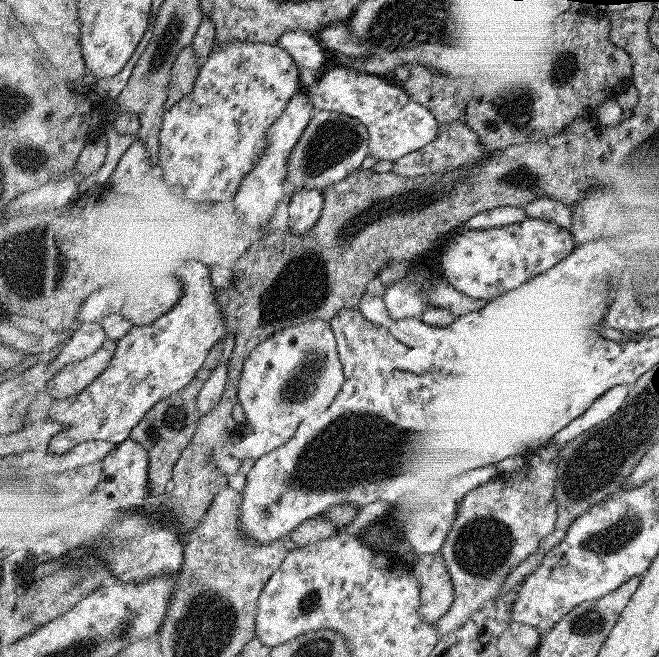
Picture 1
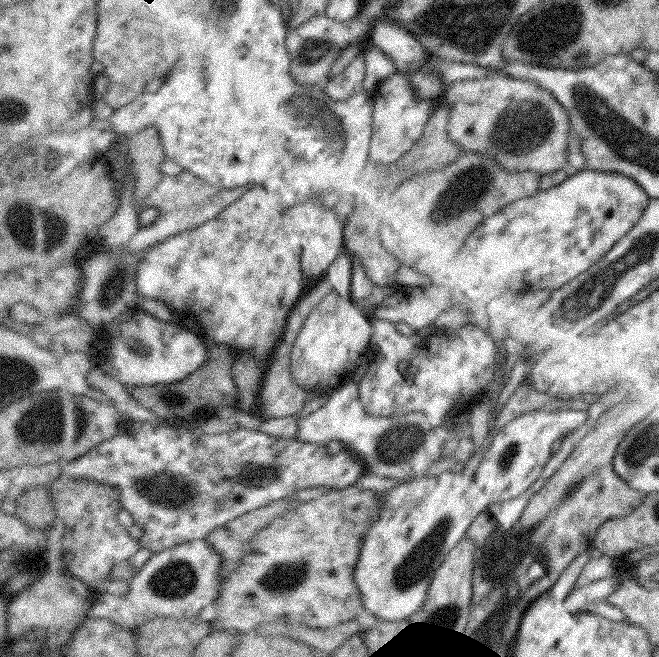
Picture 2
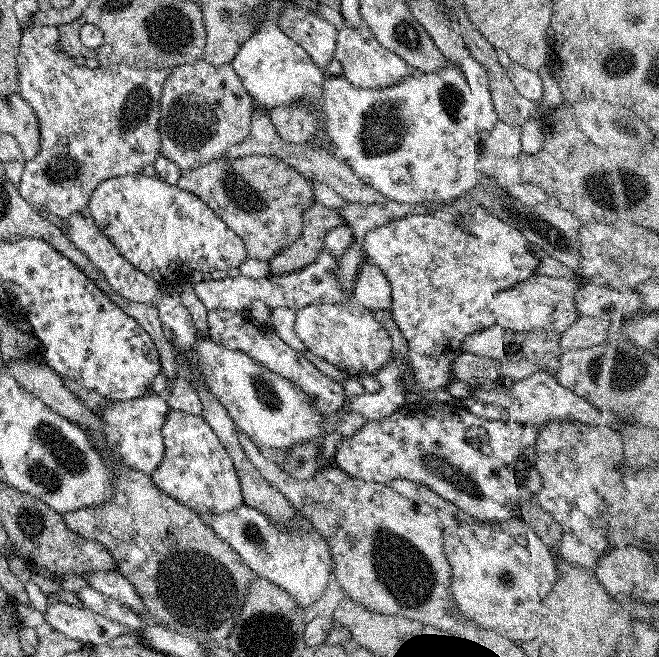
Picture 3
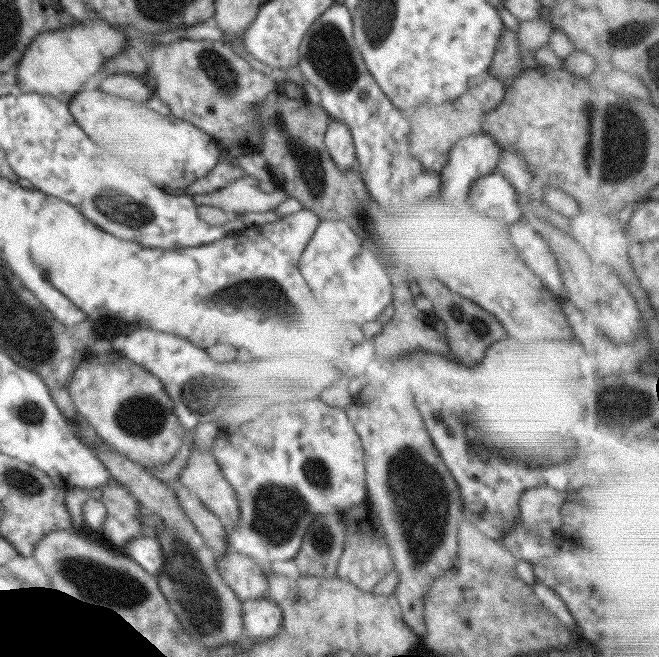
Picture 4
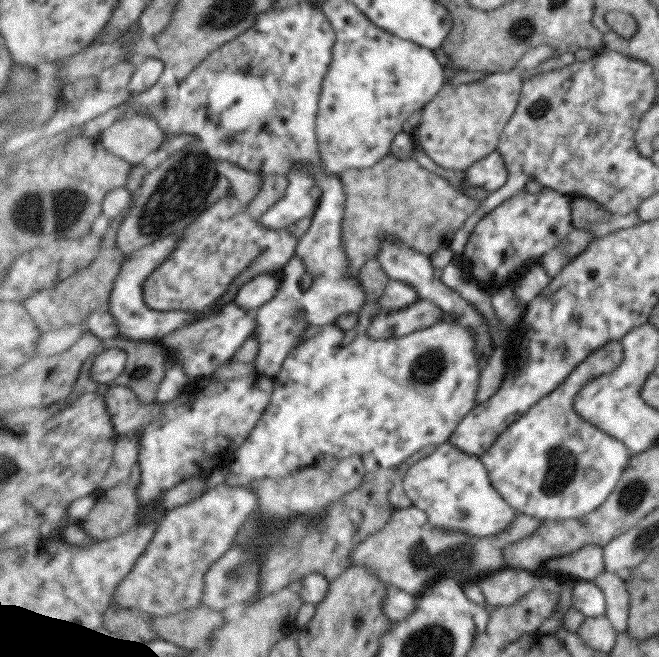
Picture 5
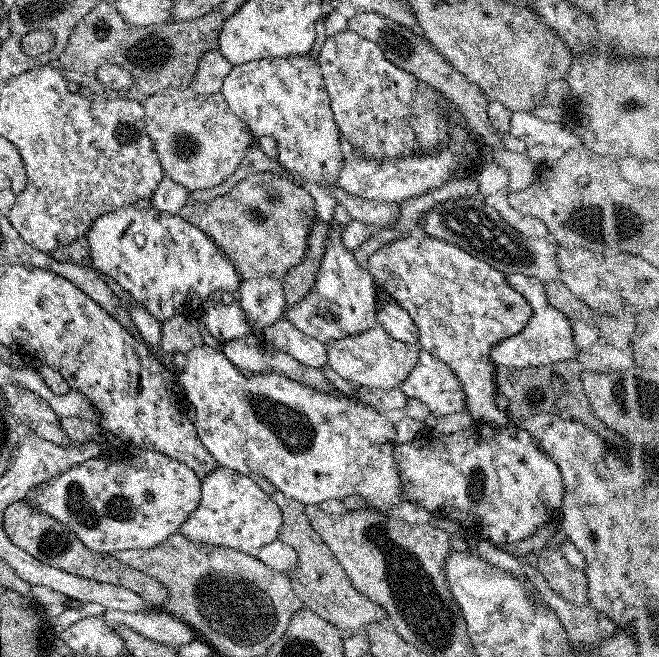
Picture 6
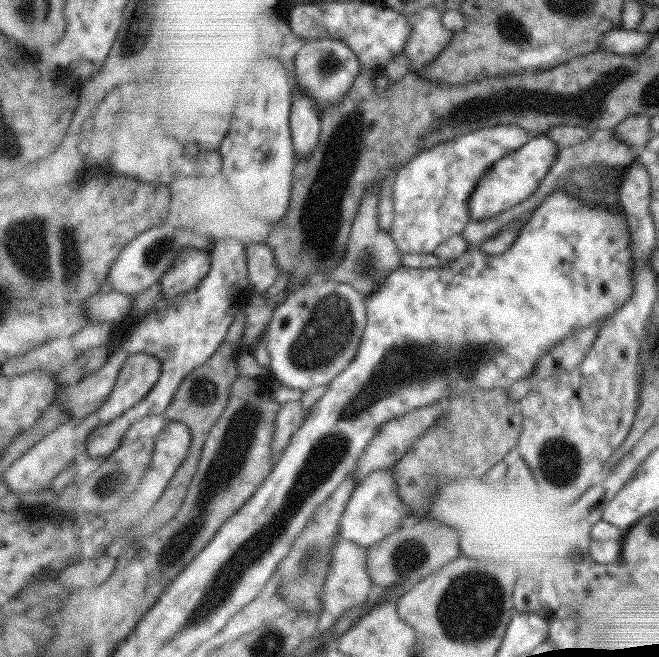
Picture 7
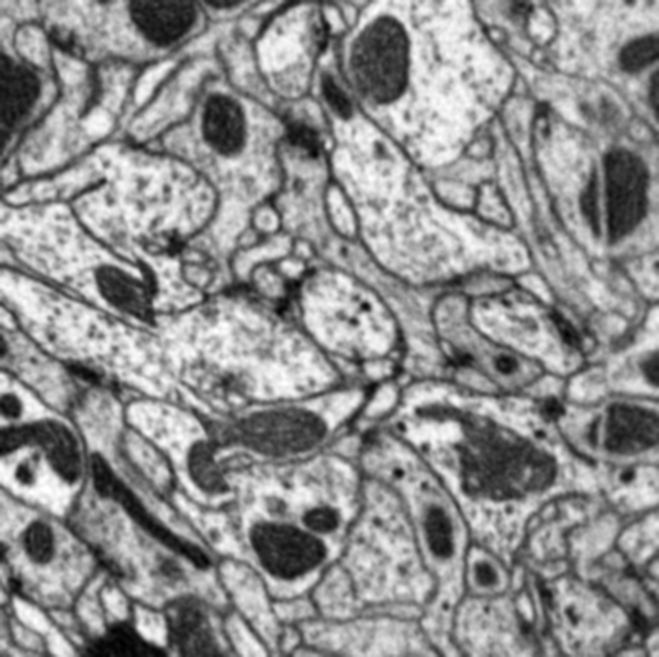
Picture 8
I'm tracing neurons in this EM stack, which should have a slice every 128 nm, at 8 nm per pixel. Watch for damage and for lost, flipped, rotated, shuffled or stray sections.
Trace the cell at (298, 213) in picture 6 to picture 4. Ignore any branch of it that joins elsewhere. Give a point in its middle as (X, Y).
(208, 88)

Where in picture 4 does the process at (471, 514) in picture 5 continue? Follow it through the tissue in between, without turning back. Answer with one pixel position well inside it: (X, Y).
(203, 392)

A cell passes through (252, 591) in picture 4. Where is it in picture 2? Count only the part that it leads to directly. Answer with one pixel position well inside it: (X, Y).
(382, 638)

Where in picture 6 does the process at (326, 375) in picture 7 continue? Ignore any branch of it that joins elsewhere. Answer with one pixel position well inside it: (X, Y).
(376, 360)

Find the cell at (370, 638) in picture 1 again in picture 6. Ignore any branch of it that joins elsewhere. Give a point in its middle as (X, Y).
(280, 556)

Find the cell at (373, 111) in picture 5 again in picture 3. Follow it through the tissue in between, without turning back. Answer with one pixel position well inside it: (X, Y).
(276, 72)

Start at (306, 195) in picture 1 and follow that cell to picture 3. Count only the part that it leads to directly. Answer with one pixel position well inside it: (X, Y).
(371, 291)

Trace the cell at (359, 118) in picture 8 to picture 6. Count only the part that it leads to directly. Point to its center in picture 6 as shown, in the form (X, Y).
(460, 306)

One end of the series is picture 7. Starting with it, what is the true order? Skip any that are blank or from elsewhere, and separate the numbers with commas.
7, 1, 4, 8, 2, 3, 6, 5

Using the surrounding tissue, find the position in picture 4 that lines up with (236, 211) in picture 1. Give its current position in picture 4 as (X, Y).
(405, 112)

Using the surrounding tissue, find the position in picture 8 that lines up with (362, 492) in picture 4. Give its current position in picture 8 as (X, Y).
(375, 529)

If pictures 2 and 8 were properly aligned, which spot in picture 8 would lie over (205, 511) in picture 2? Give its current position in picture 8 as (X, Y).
(468, 480)

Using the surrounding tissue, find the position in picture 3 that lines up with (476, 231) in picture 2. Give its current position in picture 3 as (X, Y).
(218, 214)

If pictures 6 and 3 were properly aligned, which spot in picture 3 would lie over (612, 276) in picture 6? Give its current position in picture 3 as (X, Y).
(623, 246)

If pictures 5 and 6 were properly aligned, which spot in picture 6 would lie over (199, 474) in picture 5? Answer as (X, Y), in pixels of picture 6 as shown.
(474, 526)

